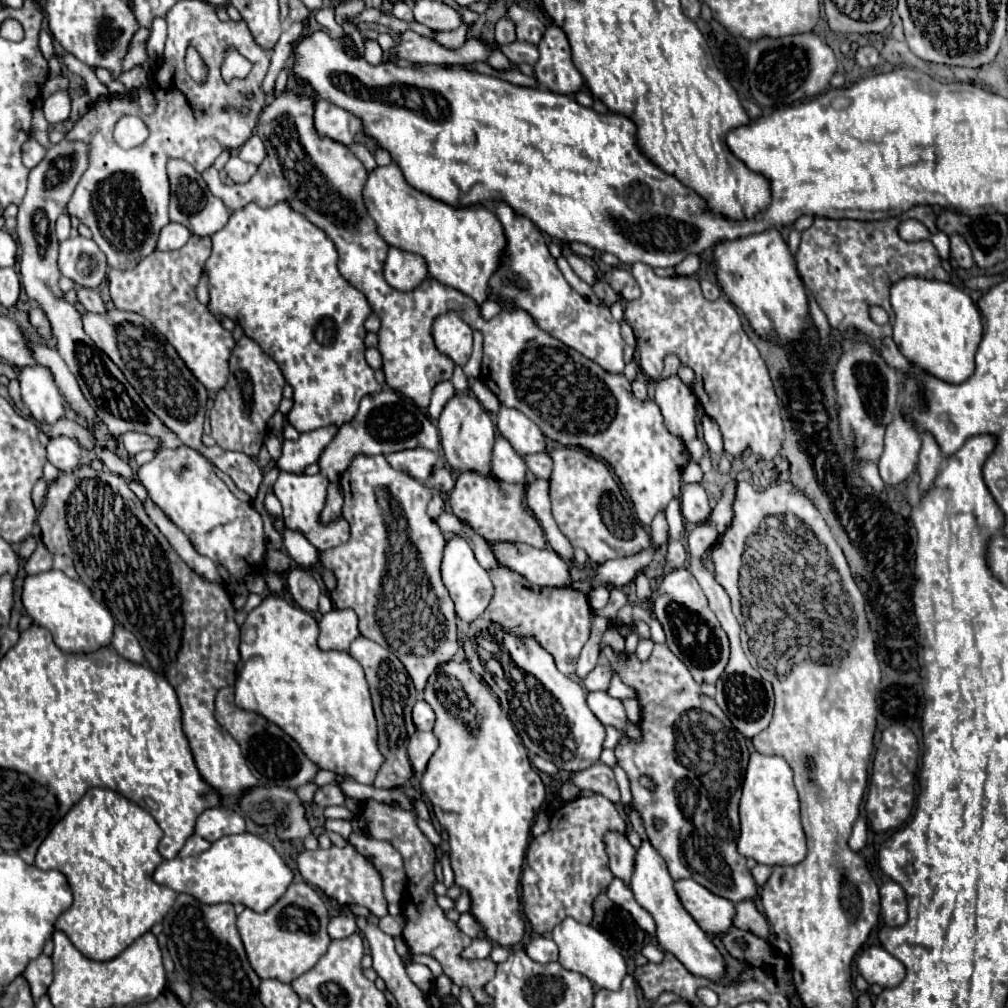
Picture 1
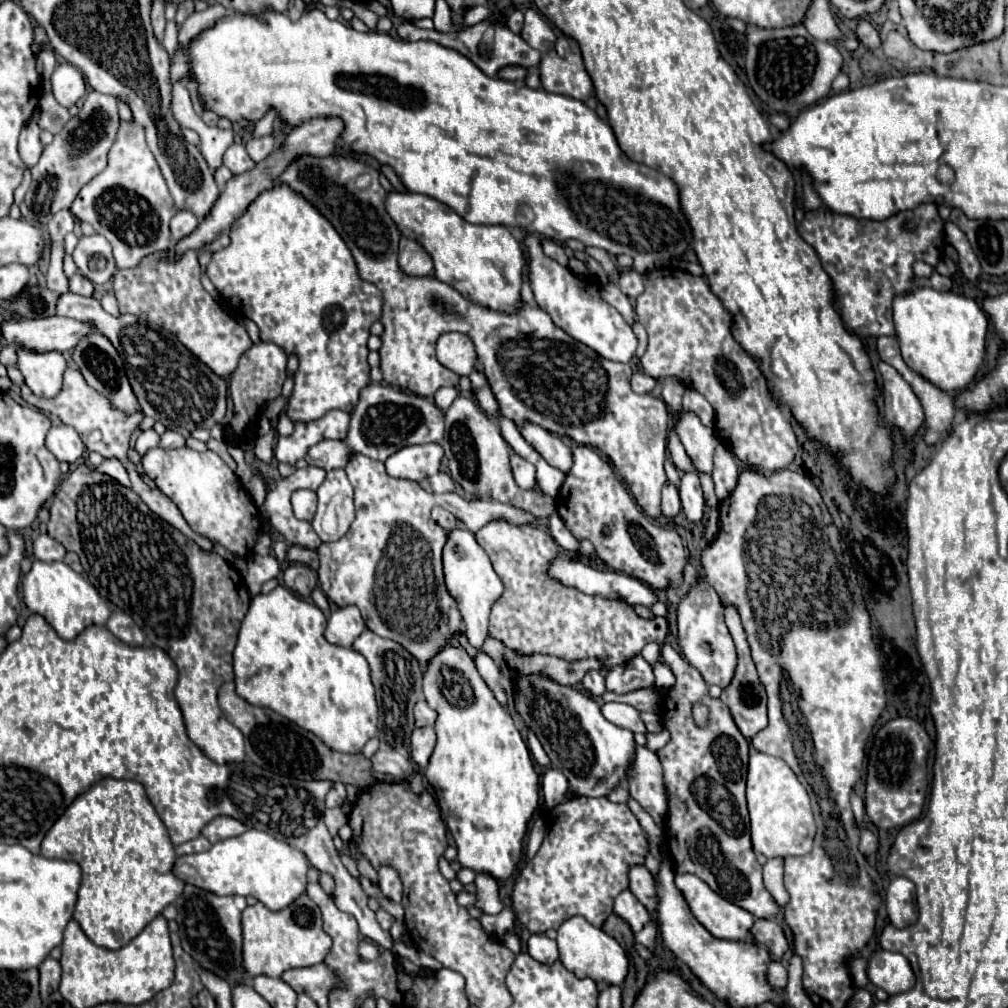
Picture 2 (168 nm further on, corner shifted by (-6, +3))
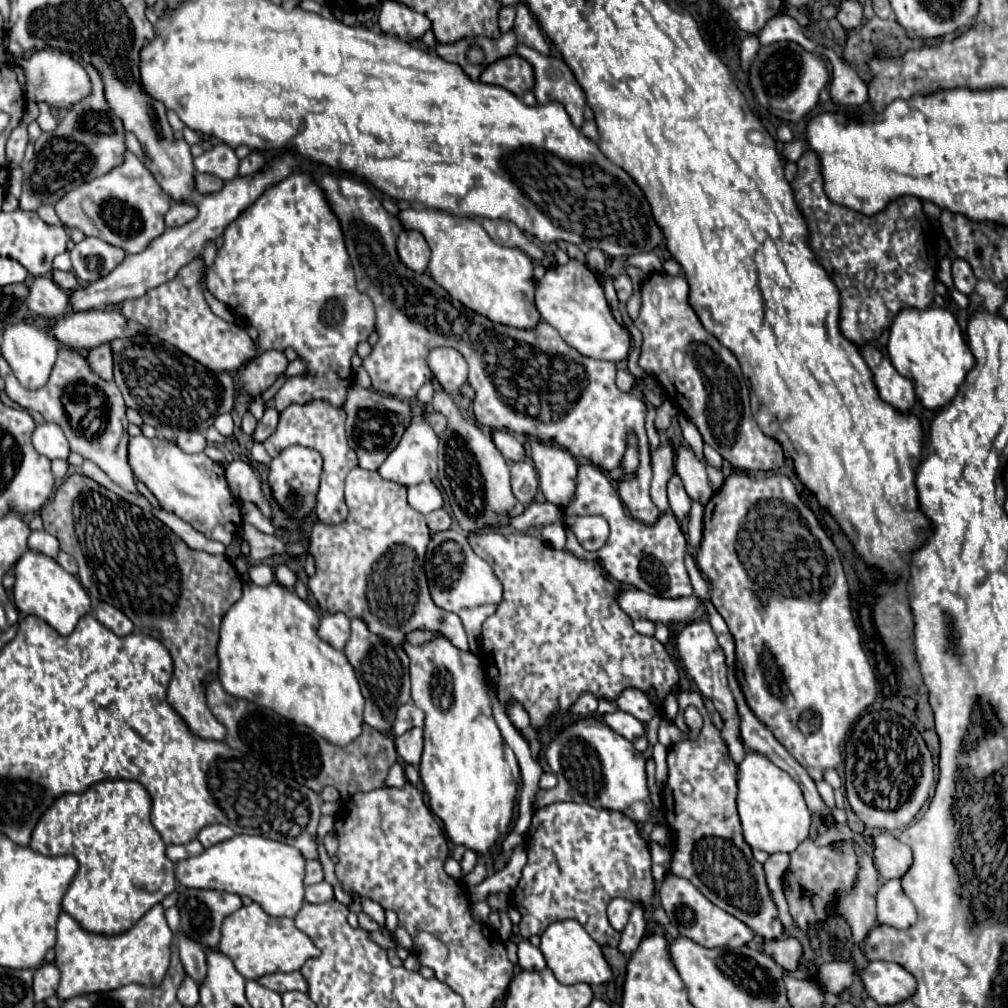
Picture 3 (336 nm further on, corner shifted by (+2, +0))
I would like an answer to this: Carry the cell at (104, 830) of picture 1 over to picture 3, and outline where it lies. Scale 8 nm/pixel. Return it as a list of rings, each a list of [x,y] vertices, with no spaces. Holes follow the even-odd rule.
[[[115,779],[115,781],[99,781],[99,783],[93,783],[85,793],[65,793],[61,797],[57,797],[53,801],[53,805],[41,815],[39,823],[35,825],[33,829],[33,835],[31,835],[31,841],[29,841],[29,847],[33,851],[39,851],[43,855],[73,855],[77,861],[79,861],[79,871],[73,879],[73,883],[69,885],[65,897],[63,897],[63,909],[73,915],[79,925],[91,933],[101,933],[101,935],[117,935],[117,933],[123,933],[127,929],[131,929],[153,905],[161,903],[171,891],[175,891],[175,875],[173,875],[173,863],[167,859],[165,855],[165,843],[161,839],[161,835],[155,831],[155,827],[151,825],[149,821],[149,813],[151,813],[151,797],[147,793],[147,789],[139,783],[139,781],[125,781],[125,779]]]

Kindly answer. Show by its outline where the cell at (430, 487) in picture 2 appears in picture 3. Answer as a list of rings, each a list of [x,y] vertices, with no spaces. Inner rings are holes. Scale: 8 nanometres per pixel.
[[[419,483],[419,485],[409,487],[407,501],[413,509],[417,509],[423,515],[427,515],[435,509],[441,509],[441,505],[443,505],[441,491],[433,483]]]

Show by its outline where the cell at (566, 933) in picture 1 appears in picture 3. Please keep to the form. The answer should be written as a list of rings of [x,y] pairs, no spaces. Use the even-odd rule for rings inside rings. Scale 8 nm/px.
[[[575,919],[551,923],[541,935],[539,949],[547,961],[547,967],[553,971],[557,981],[561,981],[563,985],[573,985],[579,981],[589,983],[589,985],[601,985],[601,983],[607,983],[613,975],[597,941],[593,941],[589,933],[581,927],[581,923]]]

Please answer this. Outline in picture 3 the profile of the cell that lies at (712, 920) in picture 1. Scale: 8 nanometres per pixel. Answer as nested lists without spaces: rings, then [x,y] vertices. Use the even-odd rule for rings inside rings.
[[[667,875],[665,881],[661,883],[659,889],[659,901],[671,921],[671,925],[679,931],[679,935],[703,945],[703,947],[741,947],[745,943],[749,943],[755,933],[741,923],[739,919],[735,919],[733,915],[729,915],[727,911],[719,909],[717,905],[713,905],[693,883],[689,883],[687,879],[675,877],[675,875]]]

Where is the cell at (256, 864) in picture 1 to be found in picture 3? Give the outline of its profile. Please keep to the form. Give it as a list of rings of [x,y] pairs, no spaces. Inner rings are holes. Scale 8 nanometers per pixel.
[[[235,835],[229,841],[221,841],[209,849],[205,849],[197,857],[187,857],[175,865],[175,877],[183,887],[193,889],[217,889],[217,891],[229,891],[237,895],[247,895],[255,903],[263,907],[263,911],[271,917],[295,917],[303,905],[303,879],[305,879],[305,859],[299,849],[293,849],[287,843],[265,839],[259,835]]]

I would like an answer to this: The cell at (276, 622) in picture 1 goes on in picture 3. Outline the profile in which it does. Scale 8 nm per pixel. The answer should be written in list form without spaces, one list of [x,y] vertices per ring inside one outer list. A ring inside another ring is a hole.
[[[277,581],[267,587],[245,583],[241,599],[221,621],[219,681],[227,693],[273,709],[343,747],[361,735],[365,699],[345,653],[321,641],[317,627],[317,613],[297,593]]]

